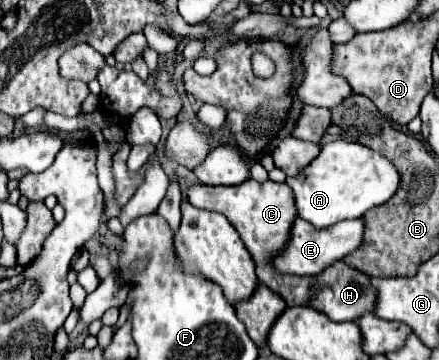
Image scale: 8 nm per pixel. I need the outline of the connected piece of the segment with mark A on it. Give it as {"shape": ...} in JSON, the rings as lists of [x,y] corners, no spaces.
{"shape":[[[336,139],[332,143],[324,143],[320,155],[294,179],[286,179],[286,183],[292,187],[294,197],[296,197],[296,209],[298,209],[298,217],[310,221],[314,227],[322,229],[322,227],[330,227],[338,221],[344,219],[356,219],[362,217],[366,211],[370,211],[372,207],[378,207],[382,203],[386,203],[396,189],[400,187],[400,173],[394,167],[394,163],[390,159],[386,159],[384,155],[360,145],[360,143],[350,143],[344,139]]]}

